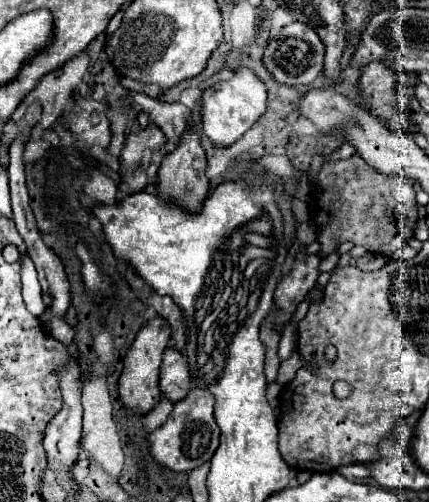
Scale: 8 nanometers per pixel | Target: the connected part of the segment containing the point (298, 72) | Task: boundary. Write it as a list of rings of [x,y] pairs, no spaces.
[[[296,21],[296,23],[290,23],[290,25],[282,27],[278,37],[270,39],[270,43],[266,47],[266,53],[264,53],[264,65],[274,75],[274,79],[278,83],[294,85],[294,87],[308,85],[324,69],[324,45],[322,45],[320,37],[316,35],[316,31],[310,29],[310,25]]]

